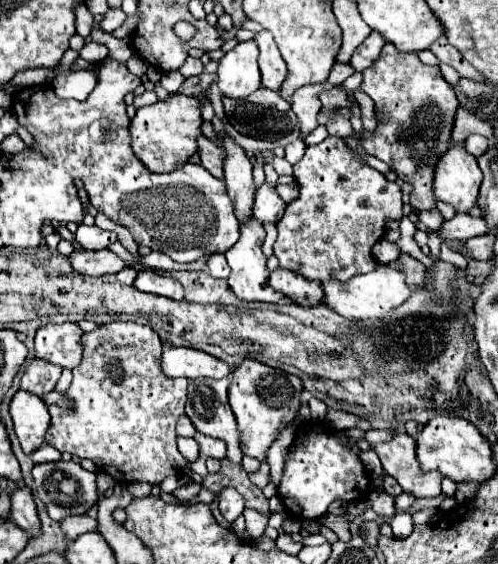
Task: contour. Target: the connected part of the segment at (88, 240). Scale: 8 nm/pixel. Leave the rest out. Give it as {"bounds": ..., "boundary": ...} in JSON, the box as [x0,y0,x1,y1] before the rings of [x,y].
{"bounds":[75,225,117,251],"boundary":[[[79,225],[77,233],[75,233],[75,241],[89,251],[99,251],[99,249],[107,249],[111,243],[117,241],[117,235],[111,231],[103,231],[97,225],[87,227],[87,225]]]}

